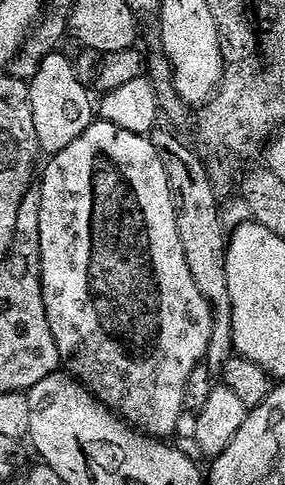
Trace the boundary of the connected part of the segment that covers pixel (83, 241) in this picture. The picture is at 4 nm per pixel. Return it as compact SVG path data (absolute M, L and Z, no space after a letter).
M97 120L94 121L92 126L87 128L87 132L83 132L83 136L79 136L79 140L75 140L75 144L67 144L67 148L63 148L63 152L52 155L48 161L49 163L45 166L45 175L43 175L42 178L40 175L39 178L39 189L41 191L41 207L39 208L41 287L43 288L43 304L45 305L45 311L47 312L47 320L51 324L51 336L55 336L55 344L59 348L59 356L61 357L64 369L72 374L82 386L88 388L88 390L97 397L97 401L108 406L118 418L128 422L134 430L142 434L147 434L150 438L156 438L158 440L172 439L177 432L179 416L186 413L185 389L187 388L187 380L191 377L191 372L195 372L195 368L206 361L209 353L209 341L211 340L211 332L213 331L213 308L209 305L209 302L205 297L201 295L199 288L195 288L195 280L191 280L191 268L187 268L187 256L183 256L183 244L179 240L177 213L175 212L173 197L171 196L171 188L167 184L167 172L163 172L163 160L159 160L159 152L146 135L127 132L123 128L115 128L115 124Z

